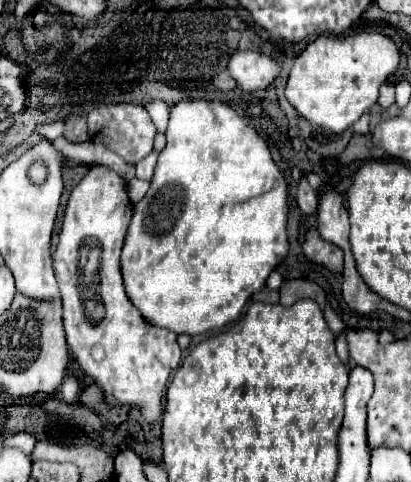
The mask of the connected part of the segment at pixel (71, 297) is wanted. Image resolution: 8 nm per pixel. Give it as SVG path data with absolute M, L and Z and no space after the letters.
M95 164L70 194L62 230L58 236L60 242L52 258L54 274L64 302L64 328L70 352L78 360L84 374L88 374L96 380L98 386L102 386L108 404L134 404L142 410L146 422L152 422L162 414L162 388L166 386L170 372L174 372L180 366L182 352L176 342L176 334L172 330L148 324L138 312L138 308L126 296L120 272L120 252L124 246L130 220L132 202L126 194L126 182L108 166Z

